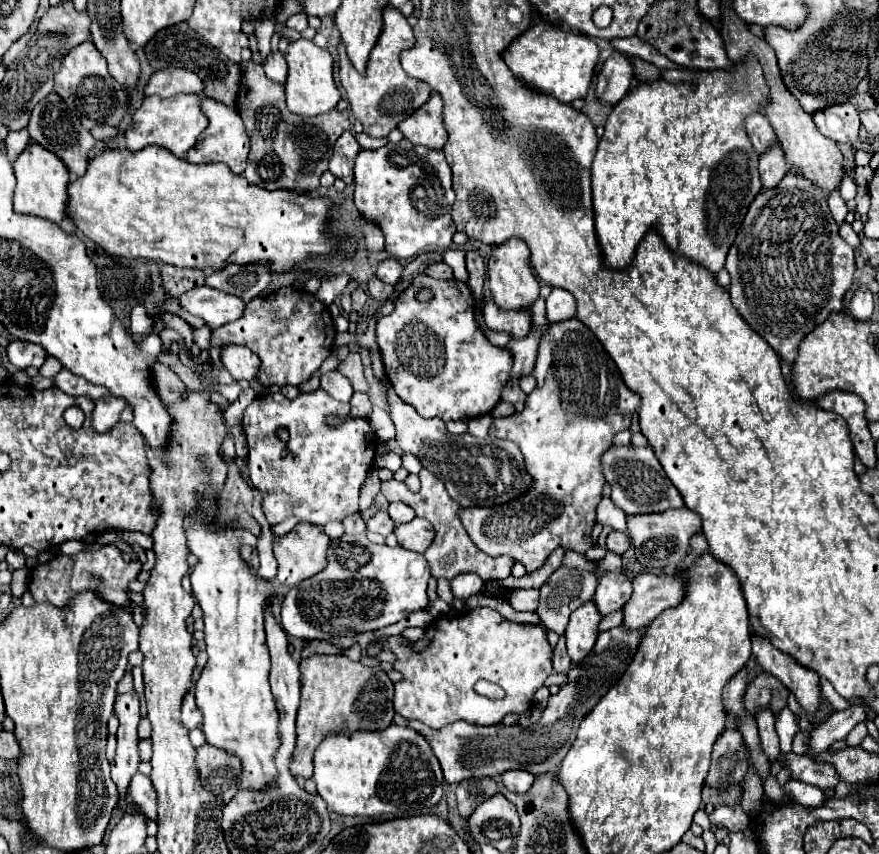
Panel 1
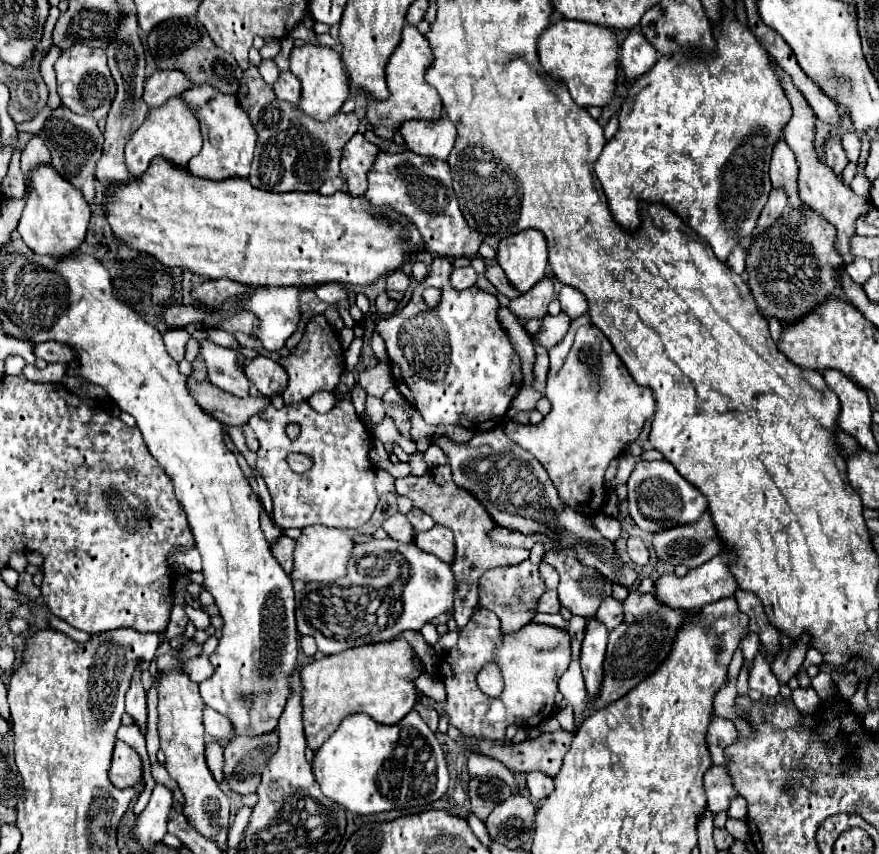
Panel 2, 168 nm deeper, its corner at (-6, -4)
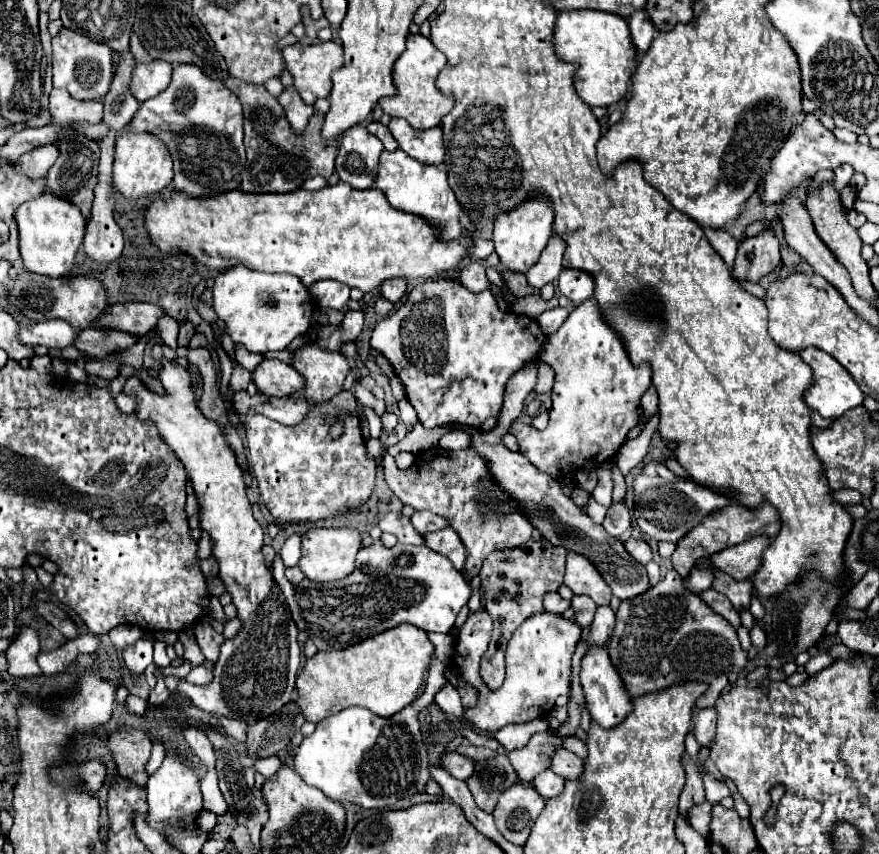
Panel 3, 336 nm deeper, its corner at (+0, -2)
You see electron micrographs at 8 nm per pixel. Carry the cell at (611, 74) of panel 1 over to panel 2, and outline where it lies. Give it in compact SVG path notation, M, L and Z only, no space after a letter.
M640 29L628 31L628 37L622 43L620 51L620 65L628 81L644 75L650 71L650 67L658 61L658 55L654 57L654 47L640 35Z

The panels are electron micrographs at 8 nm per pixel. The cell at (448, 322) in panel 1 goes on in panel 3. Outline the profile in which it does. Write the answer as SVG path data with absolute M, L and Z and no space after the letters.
M436 279L422 281L412 287L408 299L396 313L382 319L374 331L370 345L382 353L394 367L396 377L406 389L406 397L418 413L420 423L426 429L460 423L474 427L478 431L490 431L496 425L498 413L502 409L502 395L506 381L532 361L544 343L544 335L538 329L536 319L504 313L500 311L494 295L490 291L472 293L464 289L458 281Z

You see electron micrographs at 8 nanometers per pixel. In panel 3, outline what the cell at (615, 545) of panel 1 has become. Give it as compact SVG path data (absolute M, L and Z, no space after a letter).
M628 539L626 543L624 543L624 547L626 547L626 551L638 561L638 563L642 563L642 565L646 565L650 559L652 559L652 549L650 549L650 545L648 543L644 543L644 541L638 541L638 539Z

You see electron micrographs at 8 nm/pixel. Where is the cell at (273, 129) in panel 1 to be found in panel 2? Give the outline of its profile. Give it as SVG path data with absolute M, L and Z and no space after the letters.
M250 65L244 71L236 93L240 107L248 113L258 141L248 181L256 189L288 193L288 191L318 191L326 179L340 175L340 155L348 139L358 131L356 113L336 113L328 121L316 121L286 101L280 101L272 87L260 77L258 67Z

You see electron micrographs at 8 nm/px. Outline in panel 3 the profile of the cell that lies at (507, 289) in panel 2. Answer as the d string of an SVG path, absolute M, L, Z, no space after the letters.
M504 269L502 273L502 279L504 279L504 285L506 285L506 289L514 295L514 297L524 297L524 295L528 295L528 293L538 293L536 289L530 289L528 287L528 283L526 283L526 277L520 273L512 273L512 271L508 271L508 269Z

